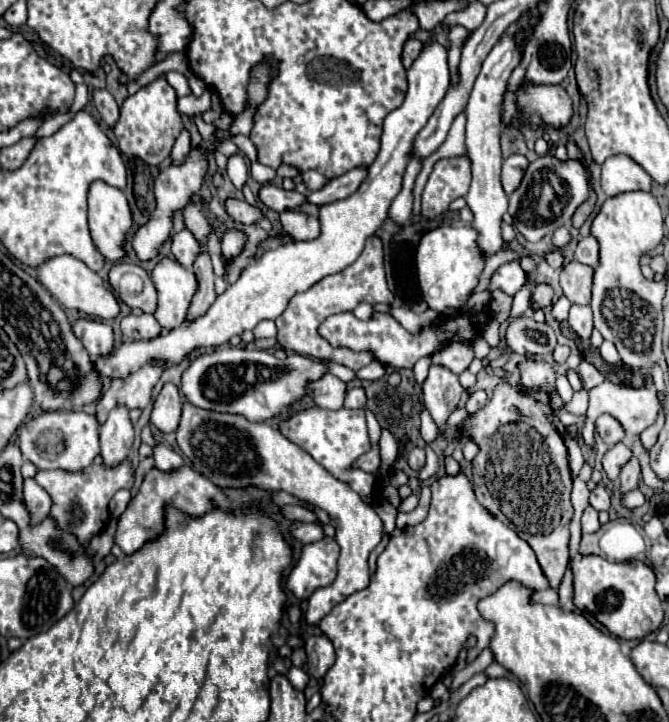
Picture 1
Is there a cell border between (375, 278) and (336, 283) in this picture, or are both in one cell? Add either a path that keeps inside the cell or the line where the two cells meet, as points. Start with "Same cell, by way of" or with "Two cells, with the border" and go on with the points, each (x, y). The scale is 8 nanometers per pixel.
Same cell, by way of (373, 278), (366, 288), (351, 291)

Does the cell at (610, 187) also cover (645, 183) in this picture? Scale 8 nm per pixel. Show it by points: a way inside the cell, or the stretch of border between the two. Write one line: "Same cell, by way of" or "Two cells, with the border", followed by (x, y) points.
Same cell, by way of (633, 174)

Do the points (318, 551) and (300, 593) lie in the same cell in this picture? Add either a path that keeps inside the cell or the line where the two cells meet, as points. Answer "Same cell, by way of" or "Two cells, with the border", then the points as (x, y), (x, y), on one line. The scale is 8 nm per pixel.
Same cell, by way of (305, 567), (300, 591)

